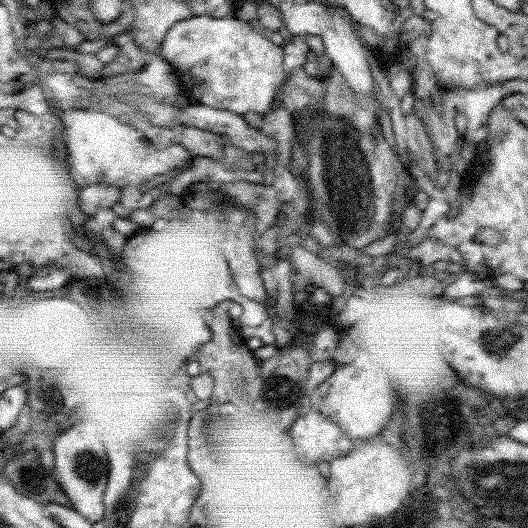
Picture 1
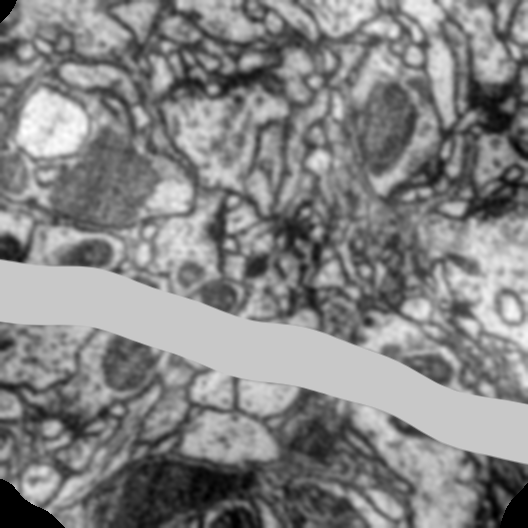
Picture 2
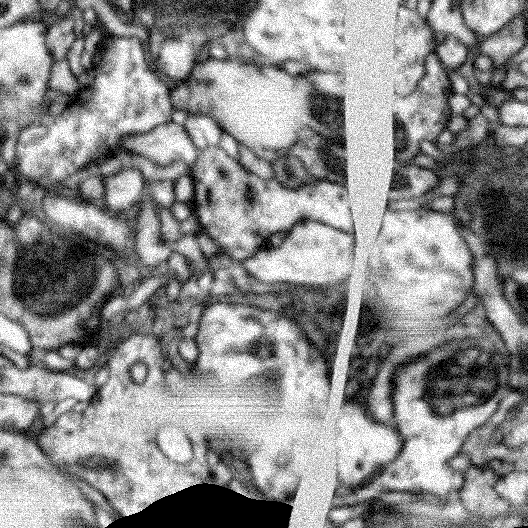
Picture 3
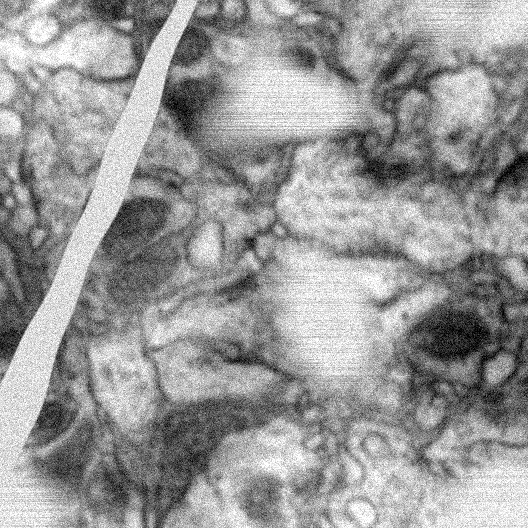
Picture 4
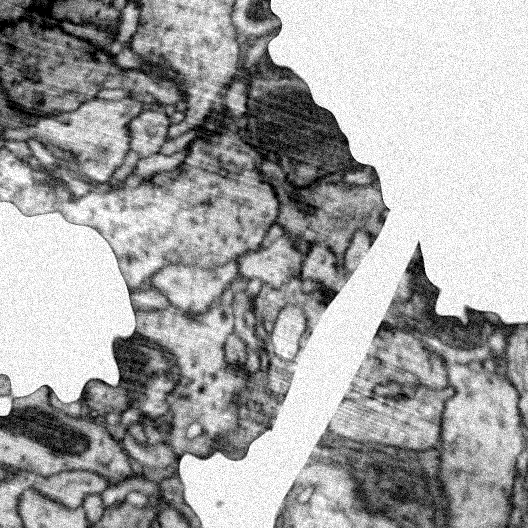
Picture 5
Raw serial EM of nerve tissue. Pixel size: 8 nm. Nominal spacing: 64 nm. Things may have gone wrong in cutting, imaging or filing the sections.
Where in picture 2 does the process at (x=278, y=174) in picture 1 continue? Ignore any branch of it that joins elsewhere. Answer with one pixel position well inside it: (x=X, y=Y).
(x=339, y=103)

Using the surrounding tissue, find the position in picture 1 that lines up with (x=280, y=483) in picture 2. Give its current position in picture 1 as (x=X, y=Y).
(x=450, y=494)

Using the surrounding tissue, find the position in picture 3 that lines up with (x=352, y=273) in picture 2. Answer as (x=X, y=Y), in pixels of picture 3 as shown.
(x=195, y=272)

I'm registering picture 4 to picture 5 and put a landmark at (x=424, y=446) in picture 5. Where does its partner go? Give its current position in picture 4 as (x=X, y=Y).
(x=177, y=406)

